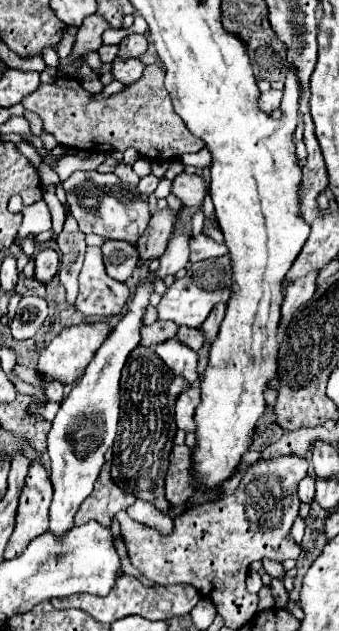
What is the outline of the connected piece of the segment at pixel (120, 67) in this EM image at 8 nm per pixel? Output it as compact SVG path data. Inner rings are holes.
M114 59L114 65L112 65L112 75L114 79L130 85L130 83L136 83L142 73L144 73L144 63L140 59L128 59L128 61L122 61L122 59Z

